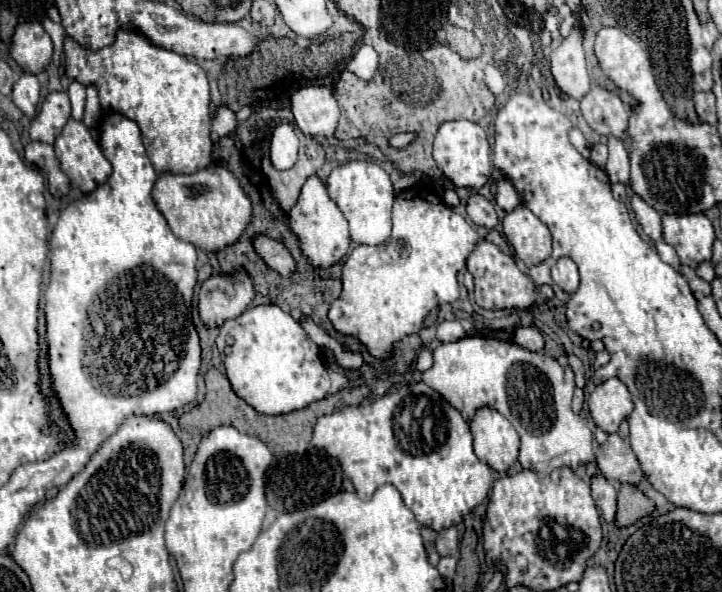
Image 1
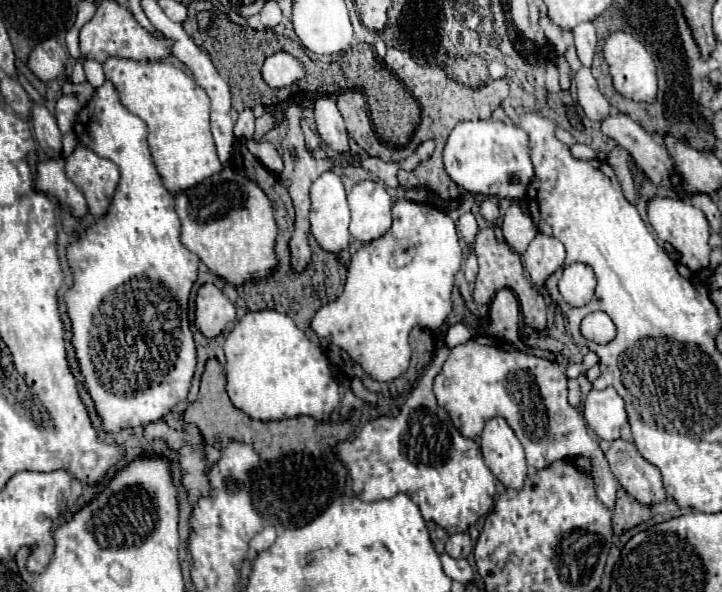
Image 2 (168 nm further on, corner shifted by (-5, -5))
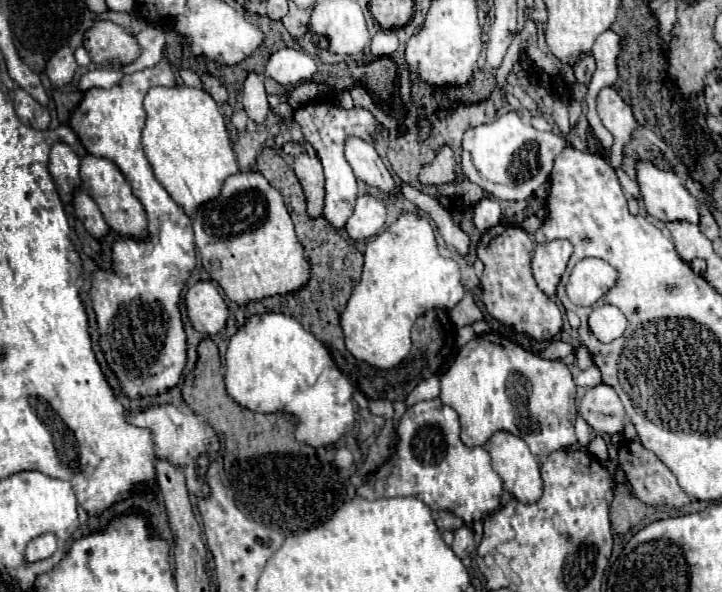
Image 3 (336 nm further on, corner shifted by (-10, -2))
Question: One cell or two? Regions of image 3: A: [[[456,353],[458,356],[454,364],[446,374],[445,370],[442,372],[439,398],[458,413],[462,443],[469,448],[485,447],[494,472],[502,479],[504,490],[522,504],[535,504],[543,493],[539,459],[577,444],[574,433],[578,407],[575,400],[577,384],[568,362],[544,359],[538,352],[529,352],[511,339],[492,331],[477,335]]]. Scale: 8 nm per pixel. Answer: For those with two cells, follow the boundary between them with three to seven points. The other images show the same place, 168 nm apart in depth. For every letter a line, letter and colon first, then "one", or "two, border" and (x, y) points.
A: two, border (485, 446), (487, 440), (496, 431), (509, 431), (517, 435), (538, 459)

